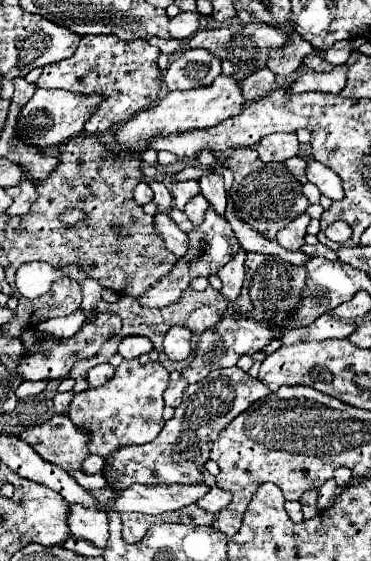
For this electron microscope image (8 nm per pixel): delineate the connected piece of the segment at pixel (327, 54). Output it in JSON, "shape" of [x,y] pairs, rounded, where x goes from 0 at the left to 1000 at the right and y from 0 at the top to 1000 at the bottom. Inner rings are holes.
{"shape":[[[911,73],[911,77],[900,77],[884,91],[857,94],[857,87],[852,87],[846,94],[863,98],[873,109],[884,109],[884,112],[895,112],[895,116],[922,116],[922,112],[943,102],[949,91],[954,91],[954,87],[943,84],[943,73]]]}

